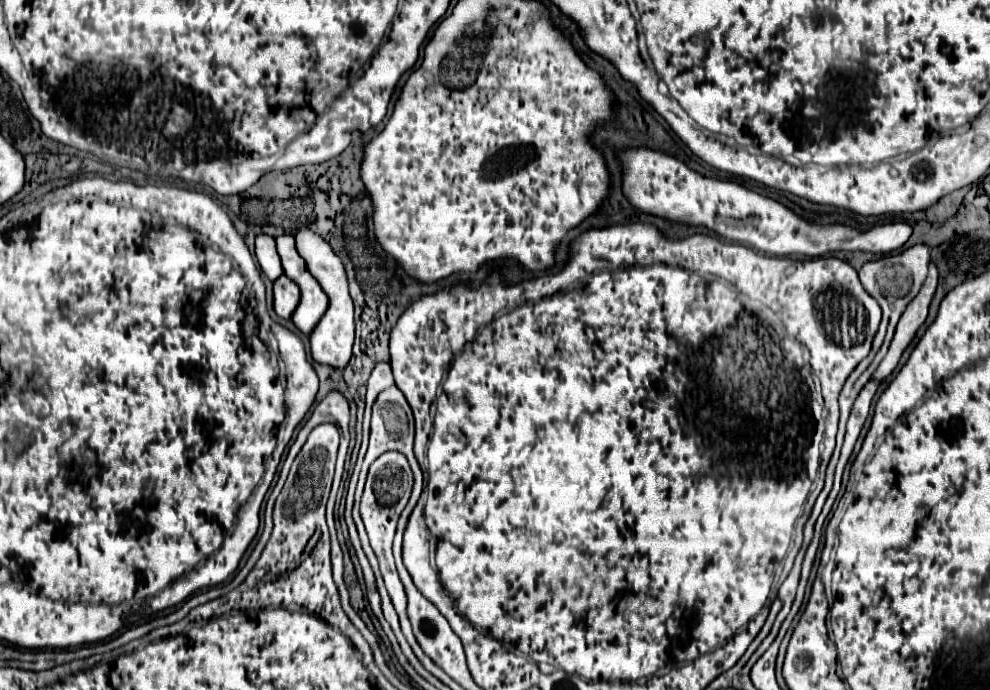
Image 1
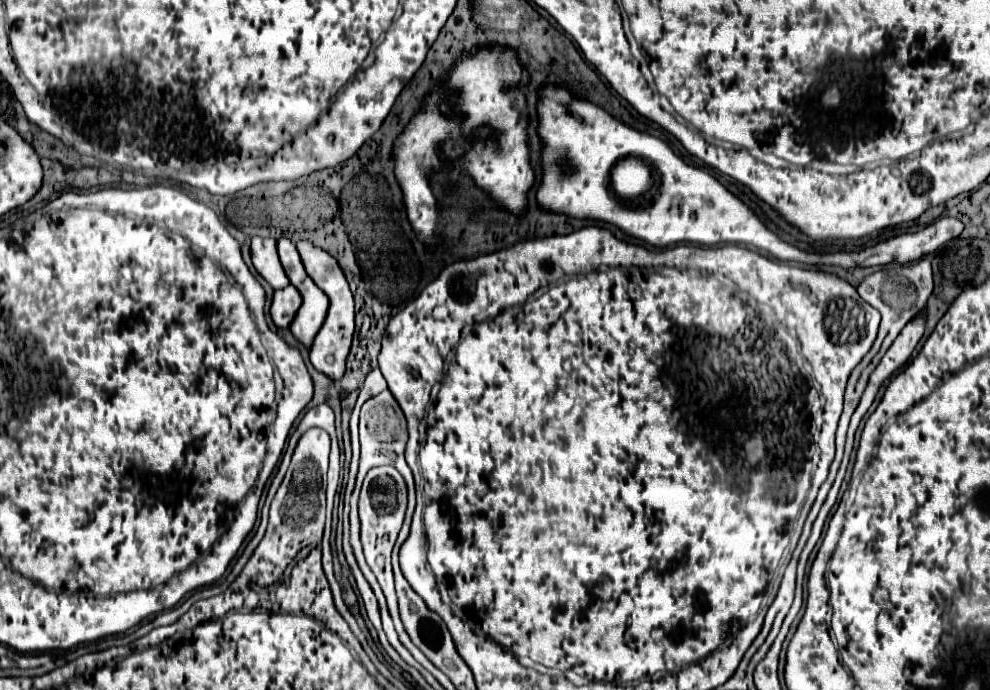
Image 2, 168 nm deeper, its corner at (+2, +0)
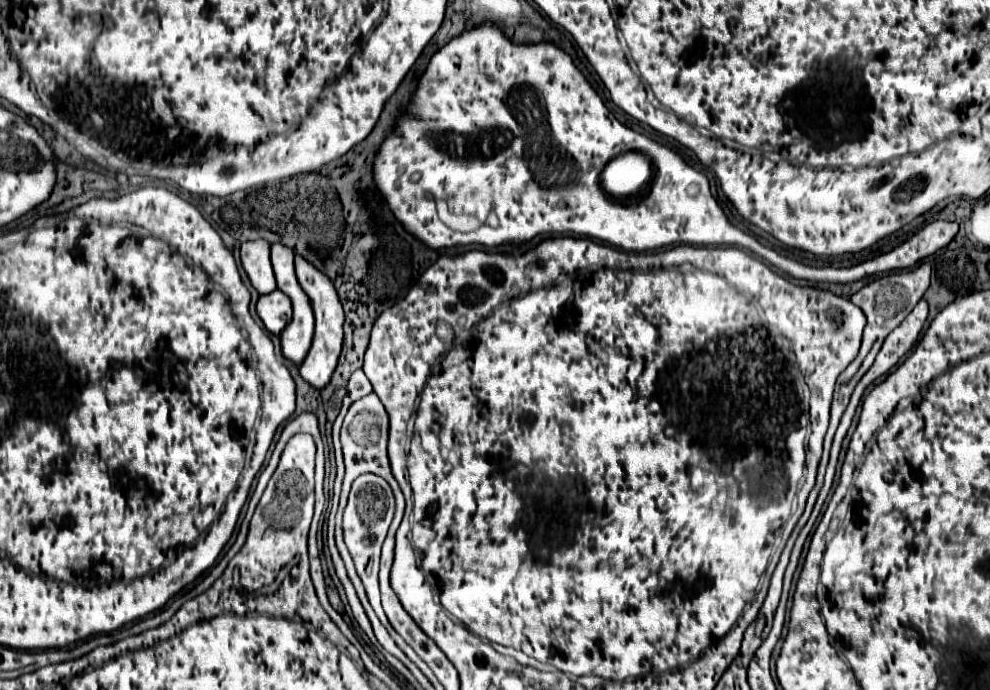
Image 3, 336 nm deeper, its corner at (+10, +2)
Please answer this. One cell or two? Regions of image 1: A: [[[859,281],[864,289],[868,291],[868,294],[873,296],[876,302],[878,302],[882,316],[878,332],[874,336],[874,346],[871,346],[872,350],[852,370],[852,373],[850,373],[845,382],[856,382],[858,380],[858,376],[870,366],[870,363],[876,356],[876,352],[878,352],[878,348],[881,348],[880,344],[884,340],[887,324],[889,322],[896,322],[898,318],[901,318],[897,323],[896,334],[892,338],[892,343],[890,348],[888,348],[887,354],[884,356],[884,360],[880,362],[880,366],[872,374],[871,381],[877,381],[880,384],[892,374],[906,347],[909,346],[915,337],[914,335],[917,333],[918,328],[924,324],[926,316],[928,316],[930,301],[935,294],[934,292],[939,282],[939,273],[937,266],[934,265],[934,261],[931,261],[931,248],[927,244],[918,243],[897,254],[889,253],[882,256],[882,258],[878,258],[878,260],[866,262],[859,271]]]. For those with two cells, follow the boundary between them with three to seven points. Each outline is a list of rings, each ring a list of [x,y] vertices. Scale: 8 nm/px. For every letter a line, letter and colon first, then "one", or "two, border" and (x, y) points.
A: two, border (931, 261), (928, 264), (920, 289), (905, 306), (900, 315), (901, 317)

